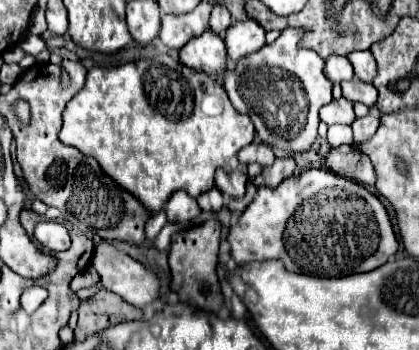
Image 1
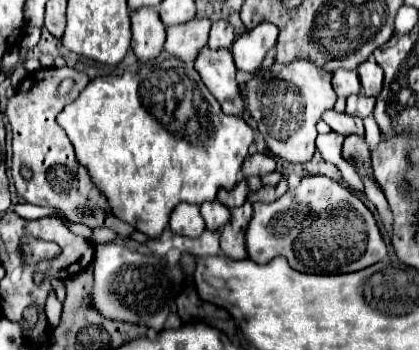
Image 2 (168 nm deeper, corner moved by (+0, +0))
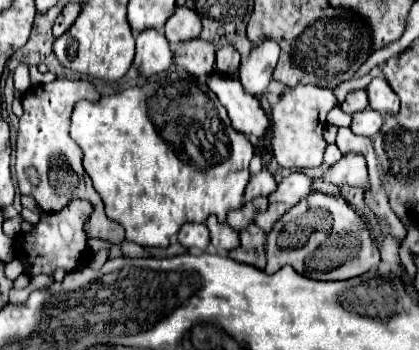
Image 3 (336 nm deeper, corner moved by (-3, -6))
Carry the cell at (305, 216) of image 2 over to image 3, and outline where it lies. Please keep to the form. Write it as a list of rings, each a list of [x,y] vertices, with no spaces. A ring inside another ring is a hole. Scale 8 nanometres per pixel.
[[[312,192],[274,224],[268,234],[266,260],[270,274],[290,264],[298,274],[312,280],[348,280],[376,268],[380,254],[366,224],[342,196]]]

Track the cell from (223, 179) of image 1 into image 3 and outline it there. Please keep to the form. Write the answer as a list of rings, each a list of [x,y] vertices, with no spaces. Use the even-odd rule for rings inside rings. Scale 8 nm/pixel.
[[[250,202],[250,204],[244,204],[240,210],[234,210],[234,212],[230,212],[228,214],[228,224],[236,230],[236,232],[240,232],[240,230],[244,230],[244,228],[248,228],[252,222],[254,222],[254,216],[258,214],[258,210],[256,210],[256,206]]]

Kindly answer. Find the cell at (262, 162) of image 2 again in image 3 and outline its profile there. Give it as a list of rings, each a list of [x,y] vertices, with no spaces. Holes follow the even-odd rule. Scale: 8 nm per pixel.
[[[262,168],[258,174],[254,174],[246,186],[246,194],[244,194],[244,202],[250,202],[254,198],[260,198],[260,196],[270,196],[272,192],[276,190],[276,180],[274,176]]]

